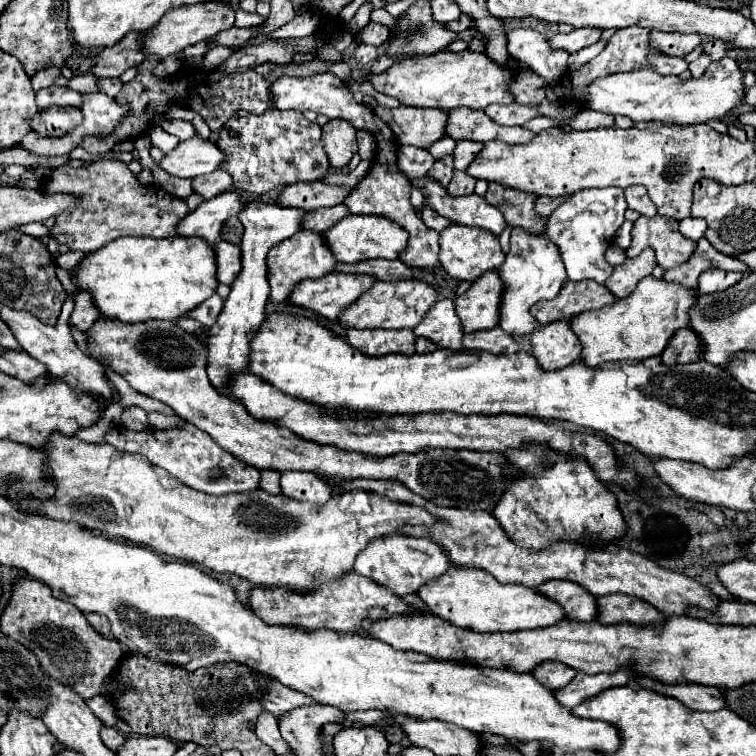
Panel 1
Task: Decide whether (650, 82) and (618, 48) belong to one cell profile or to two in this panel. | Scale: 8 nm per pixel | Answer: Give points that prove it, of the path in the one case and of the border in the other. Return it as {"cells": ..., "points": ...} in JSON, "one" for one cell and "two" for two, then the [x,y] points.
{"cells":"two","points":[[584,105],[587,102],[586,96],[593,81],[601,77],[638,70],[651,70],[661,75],[683,75]]}

